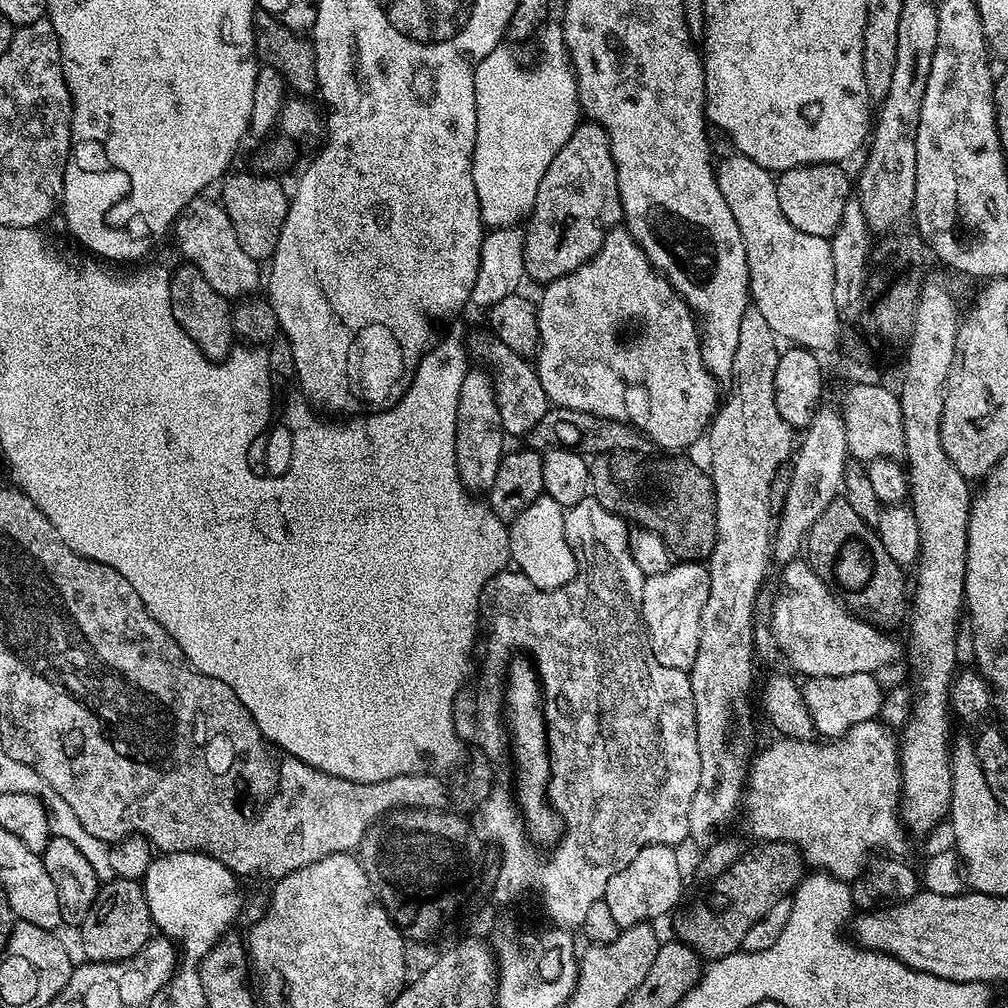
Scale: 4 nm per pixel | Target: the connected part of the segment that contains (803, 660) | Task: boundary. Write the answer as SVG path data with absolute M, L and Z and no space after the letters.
M797 558L785 563L783 568L784 581L772 604L772 636L776 639L781 654L788 659L793 673L801 672L804 678L863 672L876 674L879 673L879 668L884 668L899 658L899 642L894 637L879 632L871 619L841 604L839 596L829 584L818 578L811 564Z

